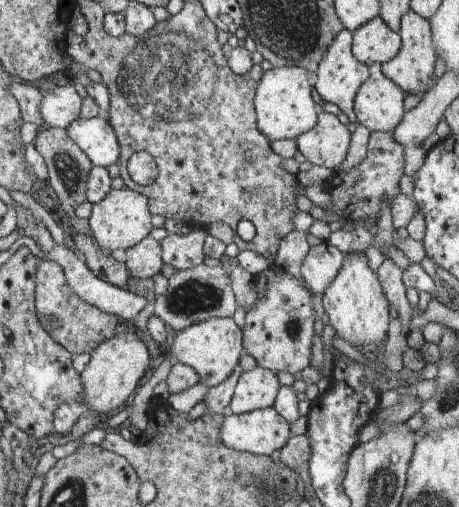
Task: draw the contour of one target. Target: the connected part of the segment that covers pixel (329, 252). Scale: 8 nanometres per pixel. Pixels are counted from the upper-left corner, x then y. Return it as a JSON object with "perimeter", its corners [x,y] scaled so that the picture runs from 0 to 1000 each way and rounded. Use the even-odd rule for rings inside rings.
{"perimeter":[[[710,477],[673,489],[651,527],[651,548],[680,578],[706,576],[719,552],[736,540],[749,517],[749,501]]]}

